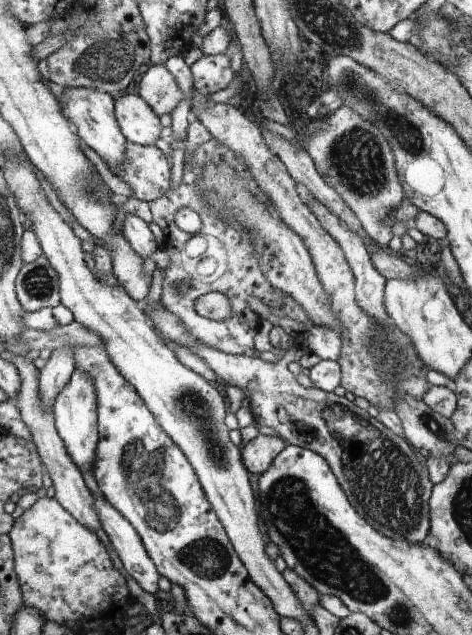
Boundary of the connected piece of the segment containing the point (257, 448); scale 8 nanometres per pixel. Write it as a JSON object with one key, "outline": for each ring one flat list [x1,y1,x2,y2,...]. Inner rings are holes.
{"outline":[[257,435,257,438,244,446,245,468,251,474,265,474,286,446,280,436]]}

